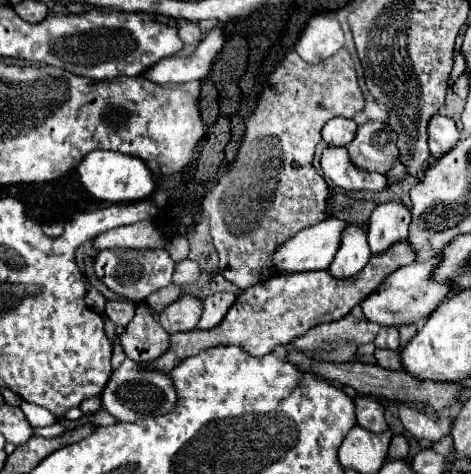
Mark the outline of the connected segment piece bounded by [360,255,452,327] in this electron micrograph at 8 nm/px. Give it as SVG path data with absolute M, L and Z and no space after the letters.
M436 255L436 257L430 257L428 261L414 261L406 267L400 267L394 273L390 273L380 283L380 287L372 295L368 295L368 299L364 299L360 303L360 307L364 311L364 317L372 323L382 325L382 327L418 325L420 321L428 319L432 315L432 311L436 311L436 307L452 291L452 285L448 285L448 281L440 283L440 281L432 279L432 271L440 261L442 261L440 255Z

